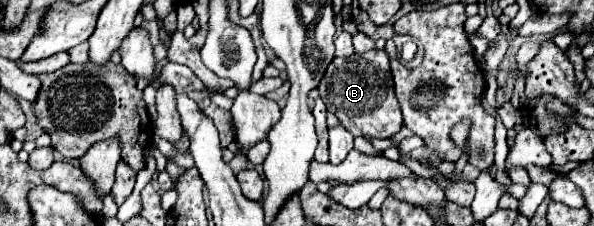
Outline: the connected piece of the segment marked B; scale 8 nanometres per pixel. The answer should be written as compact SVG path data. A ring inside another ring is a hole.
M371 50L365 54L351 54L349 58L335 58L319 84L321 100L327 110L333 110L339 122L353 130L353 136L391 138L403 126L403 116L393 94L393 76L389 56L385 50Z

